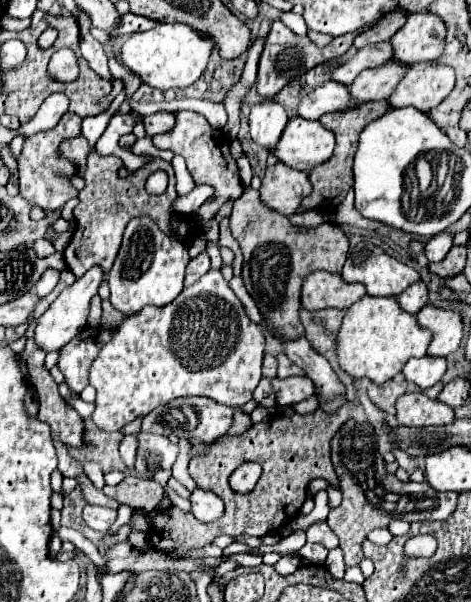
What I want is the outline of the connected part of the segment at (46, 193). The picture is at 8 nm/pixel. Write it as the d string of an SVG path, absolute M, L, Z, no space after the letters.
M66 113L54 129L30 135L26 139L22 153L16 159L18 161L18 175L20 175L20 179L18 179L20 195L26 201L30 201L32 205L38 205L44 211L54 211L54 209L62 209L68 199L78 195L78 191L72 187L72 183L68 179L68 177L76 175L76 167L70 159L64 159L58 149L64 139L78 137L82 133L80 129L82 129L82 119L74 113Z

